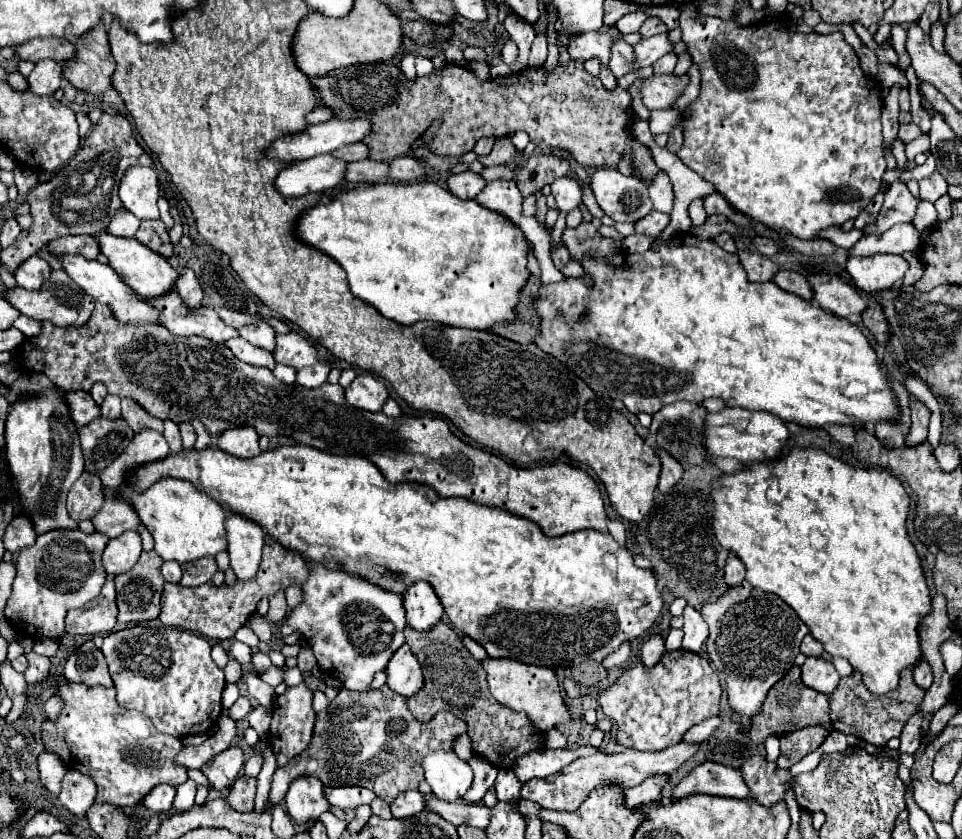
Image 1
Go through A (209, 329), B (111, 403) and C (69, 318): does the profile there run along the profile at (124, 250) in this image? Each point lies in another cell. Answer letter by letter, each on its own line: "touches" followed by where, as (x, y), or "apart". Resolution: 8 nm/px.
A: touches (163, 295)
B: apart
C: apart

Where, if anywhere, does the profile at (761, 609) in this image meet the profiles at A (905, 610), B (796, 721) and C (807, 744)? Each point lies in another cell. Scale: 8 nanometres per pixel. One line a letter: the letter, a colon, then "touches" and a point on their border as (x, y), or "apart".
A: touches (783, 600)
B: touches (770, 690)
C: apart

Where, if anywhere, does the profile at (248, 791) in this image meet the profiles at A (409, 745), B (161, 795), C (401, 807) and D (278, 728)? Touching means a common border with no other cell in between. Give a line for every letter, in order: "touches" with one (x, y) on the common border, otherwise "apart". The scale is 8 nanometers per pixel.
A: touches (255, 793)
B: apart
C: apart
D: apart

